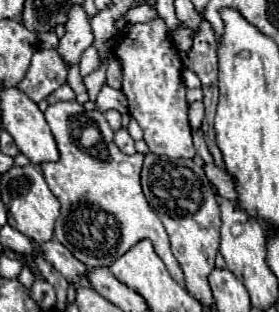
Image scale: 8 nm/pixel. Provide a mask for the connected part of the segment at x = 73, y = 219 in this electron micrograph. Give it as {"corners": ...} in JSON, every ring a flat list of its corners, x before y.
{"corners":[[76,100,50,104,44,116,60,150,58,162,46,162,40,166,52,194,62,202,54,228,56,240,62,242,86,266,100,268,110,266,134,244,148,238,154,242,154,250,166,264,168,274,184,286,184,274,170,252,168,234,140,188,140,166,144,154,122,154,112,142,114,132,104,114,96,110,94,122,94,118]]}

